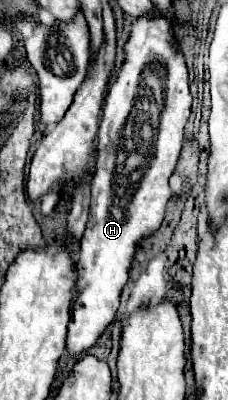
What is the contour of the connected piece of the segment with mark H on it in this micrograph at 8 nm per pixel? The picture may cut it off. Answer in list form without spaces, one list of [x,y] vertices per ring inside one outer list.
[[[164,17],[136,19],[132,23],[132,33],[124,51],[126,61],[118,73],[118,81],[108,91],[104,103],[104,119],[98,131],[98,161],[92,179],[90,217],[80,239],[80,279],[72,299],[72,319],[68,323],[66,349],[72,357],[78,357],[86,349],[90,349],[98,341],[102,331],[112,323],[120,305],[120,291],[128,281],[128,271],[132,267],[136,243],[142,237],[154,233],[164,221],[166,203],[172,197],[168,179],[174,173],[184,143],[184,125],[192,107],[192,95],[188,89],[188,69],[182,53],[178,53],[178,47],[172,39],[172,27]]]

